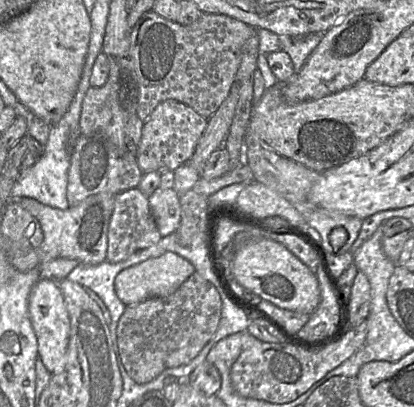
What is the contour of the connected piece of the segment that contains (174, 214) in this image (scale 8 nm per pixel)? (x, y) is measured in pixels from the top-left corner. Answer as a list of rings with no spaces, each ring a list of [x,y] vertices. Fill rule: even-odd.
[[[158,187],[149,197],[149,206],[162,237],[178,229],[181,221],[180,195],[173,188]]]

